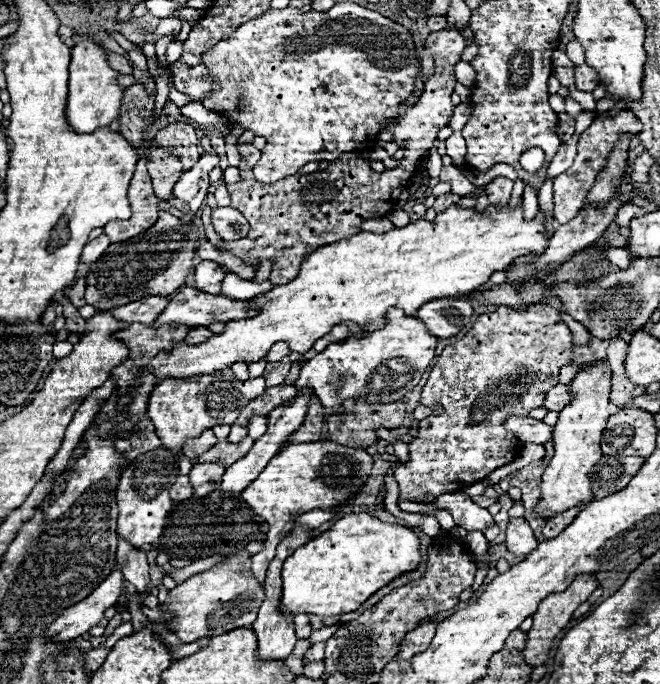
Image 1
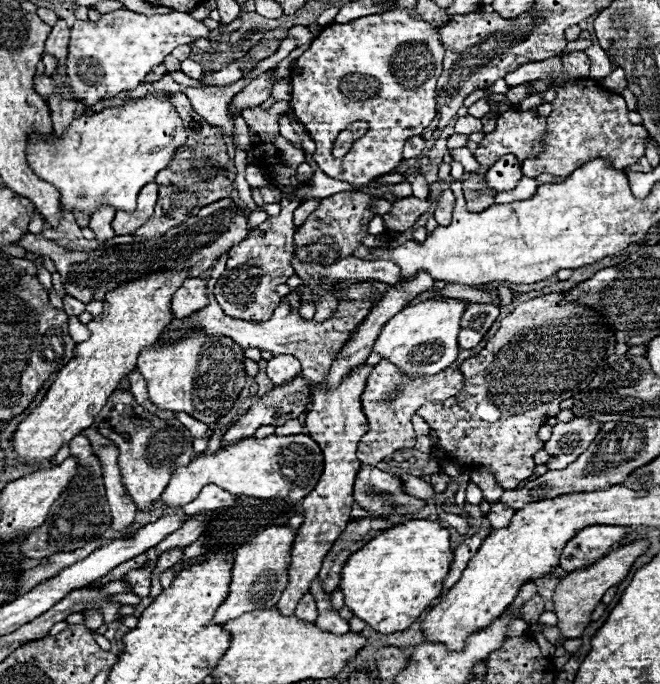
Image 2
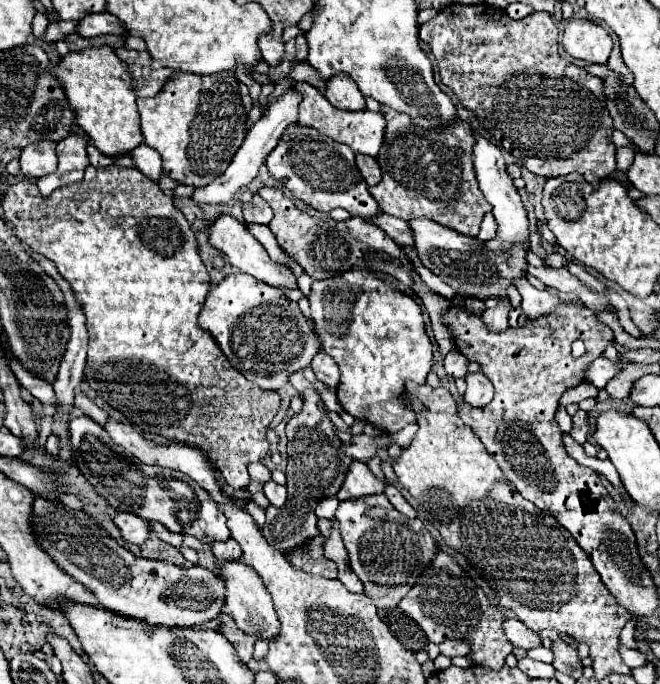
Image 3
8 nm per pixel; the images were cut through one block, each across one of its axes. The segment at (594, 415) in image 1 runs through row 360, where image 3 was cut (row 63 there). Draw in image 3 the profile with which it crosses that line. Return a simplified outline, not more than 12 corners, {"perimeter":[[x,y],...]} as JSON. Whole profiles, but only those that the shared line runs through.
{"perimeter":[[590,20],[566,22],[572,58],[606,64],[610,34]]}

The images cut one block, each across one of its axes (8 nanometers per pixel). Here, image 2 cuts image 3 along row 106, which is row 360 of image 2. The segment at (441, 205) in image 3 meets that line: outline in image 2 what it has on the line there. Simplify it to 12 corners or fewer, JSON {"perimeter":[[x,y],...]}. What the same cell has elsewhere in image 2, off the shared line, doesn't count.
{"perimeter":[[390,360],[368,376],[362,408],[370,430],[362,464],[414,448],[410,418],[424,402],[448,400],[464,376],[446,368],[406,376]]}

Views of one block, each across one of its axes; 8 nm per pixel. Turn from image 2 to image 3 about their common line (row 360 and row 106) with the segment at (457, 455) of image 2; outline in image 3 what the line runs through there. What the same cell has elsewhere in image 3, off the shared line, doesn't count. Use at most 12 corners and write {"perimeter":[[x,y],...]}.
{"perimeter":[[448,4],[442,84],[536,176],[616,168],[602,80],[546,12]]}

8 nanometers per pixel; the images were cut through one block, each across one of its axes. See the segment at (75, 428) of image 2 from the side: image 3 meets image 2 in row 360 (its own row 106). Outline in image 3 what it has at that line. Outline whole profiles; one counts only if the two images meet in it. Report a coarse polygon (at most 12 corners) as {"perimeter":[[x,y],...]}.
{"perimeter":[[110,46],[54,66],[102,154],[142,144],[126,66]]}

